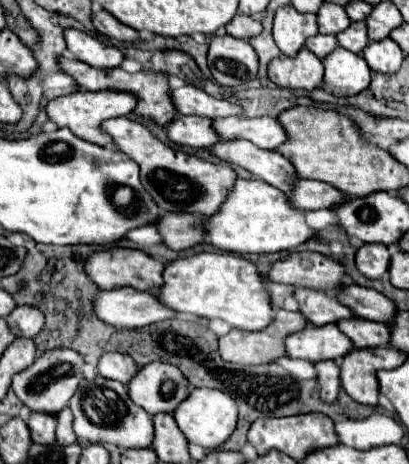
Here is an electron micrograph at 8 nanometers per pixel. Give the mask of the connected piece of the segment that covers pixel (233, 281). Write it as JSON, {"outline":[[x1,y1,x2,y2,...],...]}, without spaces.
{"outline":[[199,252,165,264,163,286,153,296,167,308,201,318,219,318,239,330,263,330,273,320,269,294,257,268,233,252]]}

